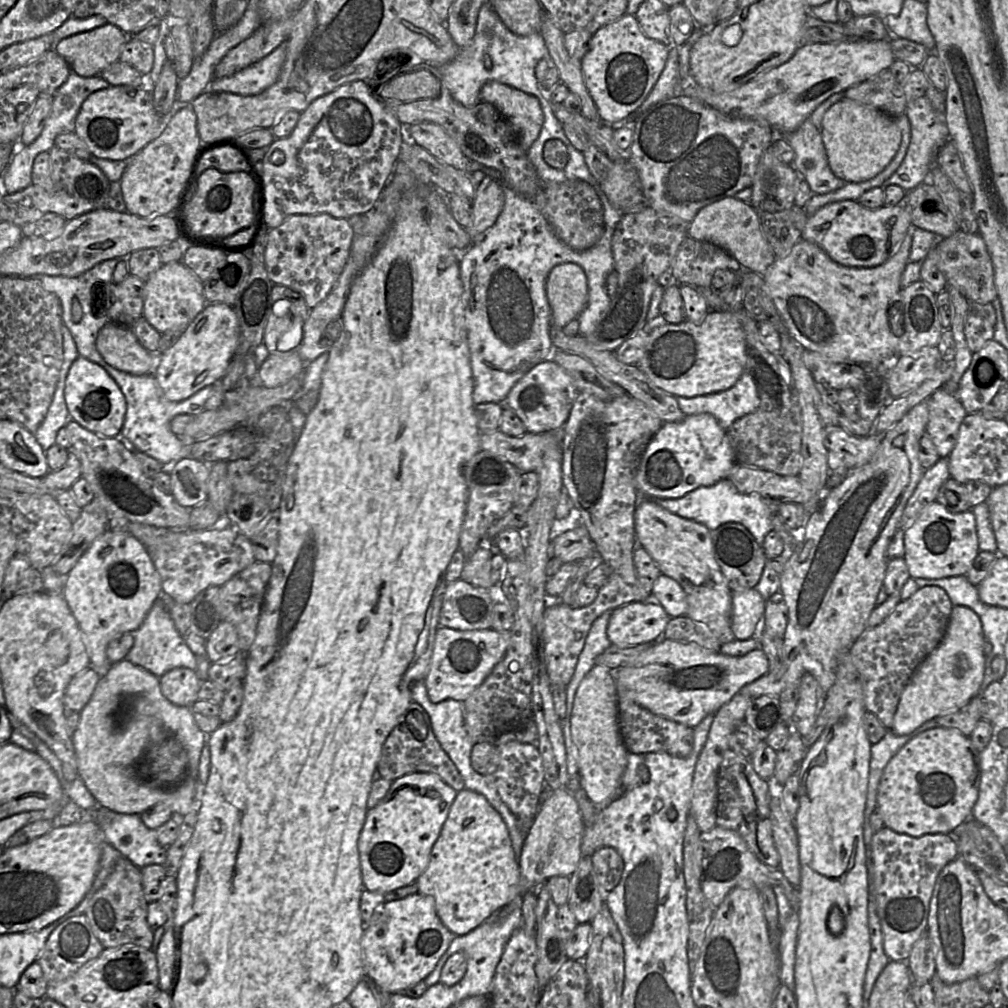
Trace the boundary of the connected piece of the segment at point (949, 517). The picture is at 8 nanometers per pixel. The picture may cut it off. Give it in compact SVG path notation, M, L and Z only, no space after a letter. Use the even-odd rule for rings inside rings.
M936 501L904 532L904 545L904 559L912 579L965 576L980 552L973 511L951 513Z

